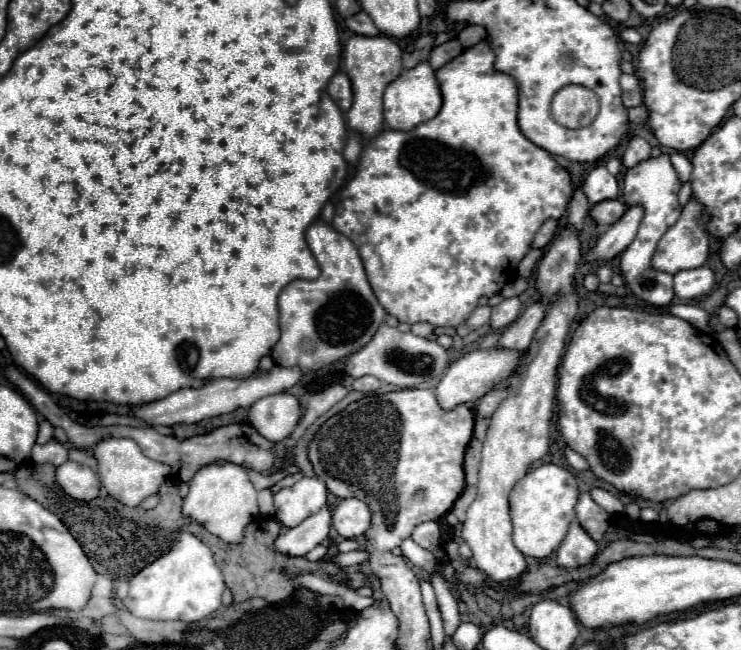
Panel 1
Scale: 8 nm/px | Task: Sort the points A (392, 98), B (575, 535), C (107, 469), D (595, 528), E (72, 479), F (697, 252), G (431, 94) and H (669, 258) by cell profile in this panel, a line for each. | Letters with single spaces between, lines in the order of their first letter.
A G
B
C
D
E
F H

